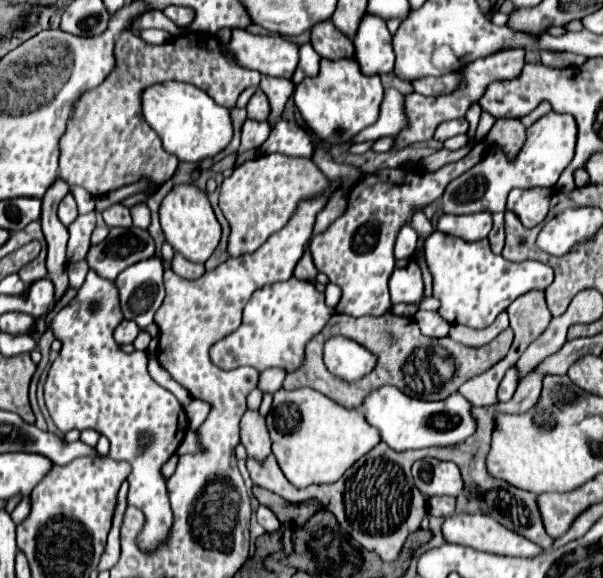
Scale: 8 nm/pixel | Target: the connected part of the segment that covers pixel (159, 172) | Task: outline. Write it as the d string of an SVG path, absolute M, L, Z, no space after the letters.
M122 32L114 50L114 72L100 86L86 90L74 102L66 132L60 138L60 178L68 184L84 186L94 198L148 178L158 186L146 188L146 194L154 194L174 174L178 158L162 148L158 134L142 120L142 88L162 80L188 82L204 90L216 104L234 108L238 96L248 86L258 88L260 76L258 72L246 72L238 68L238 64L230 64L218 48L220 42L214 36L194 32L186 32L160 46L146 44L134 32Z

